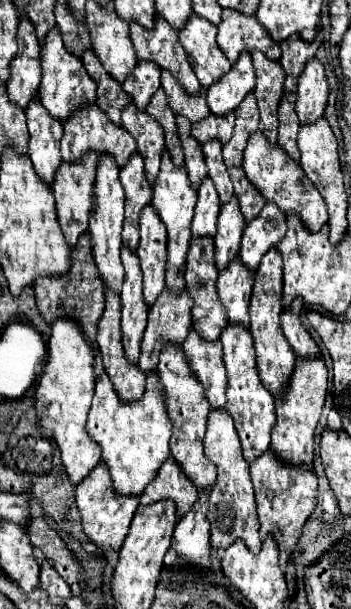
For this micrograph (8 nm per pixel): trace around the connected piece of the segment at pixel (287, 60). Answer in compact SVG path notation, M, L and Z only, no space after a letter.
M294 36L292 40L284 40L280 44L280 48L282 48L280 66L284 68L284 74L286 74L286 80L284 80L284 96L290 94L290 92L296 92L298 76L302 74L306 62L314 58L318 46L320 46L320 38L314 44L308 44L308 42L302 44L302 40L298 36Z

